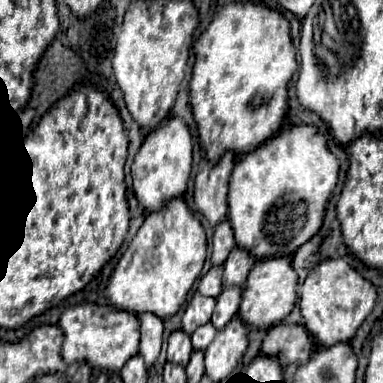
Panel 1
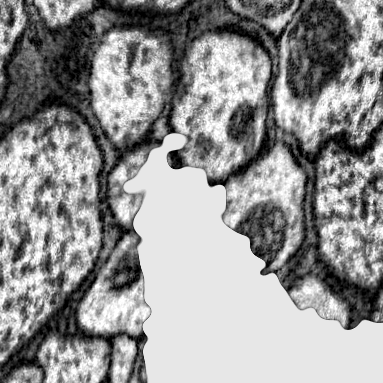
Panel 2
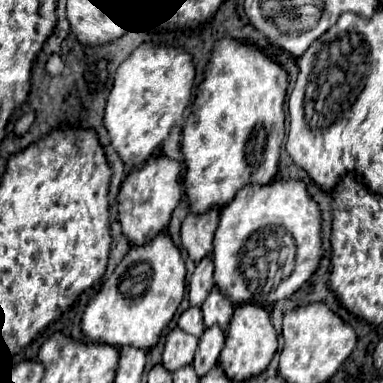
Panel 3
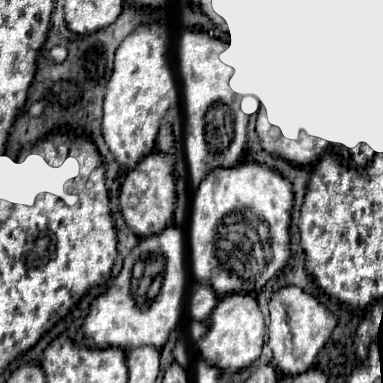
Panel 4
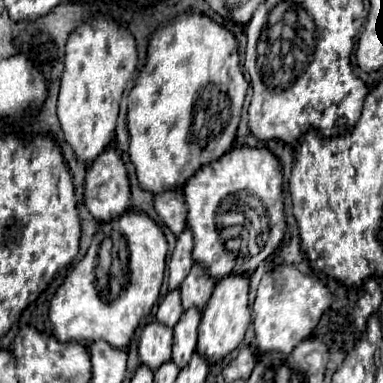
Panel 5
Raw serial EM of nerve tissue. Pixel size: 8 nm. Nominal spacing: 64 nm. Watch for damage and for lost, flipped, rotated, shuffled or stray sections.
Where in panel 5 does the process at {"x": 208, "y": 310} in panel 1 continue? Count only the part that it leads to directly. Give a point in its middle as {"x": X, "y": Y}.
{"x": 156, "y": 346}

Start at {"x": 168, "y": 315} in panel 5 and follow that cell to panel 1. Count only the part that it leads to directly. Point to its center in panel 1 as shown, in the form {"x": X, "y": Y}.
{"x": 210, "y": 285}

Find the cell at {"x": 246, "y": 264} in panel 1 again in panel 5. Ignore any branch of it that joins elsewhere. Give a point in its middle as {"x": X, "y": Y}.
{"x": 198, "y": 288}

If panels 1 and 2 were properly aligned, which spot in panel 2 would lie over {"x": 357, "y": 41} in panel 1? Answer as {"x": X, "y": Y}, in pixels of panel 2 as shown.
{"x": 336, "y": 49}

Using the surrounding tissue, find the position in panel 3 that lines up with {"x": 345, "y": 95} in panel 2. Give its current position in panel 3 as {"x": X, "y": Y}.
{"x": 353, "y": 130}

